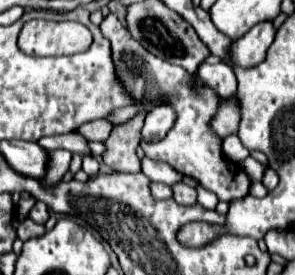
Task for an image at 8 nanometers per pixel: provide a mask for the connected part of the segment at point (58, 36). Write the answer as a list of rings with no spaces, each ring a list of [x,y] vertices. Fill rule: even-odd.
[[[30,20],[24,24],[18,46],[28,56],[69,56],[88,50],[92,34],[78,22]]]

